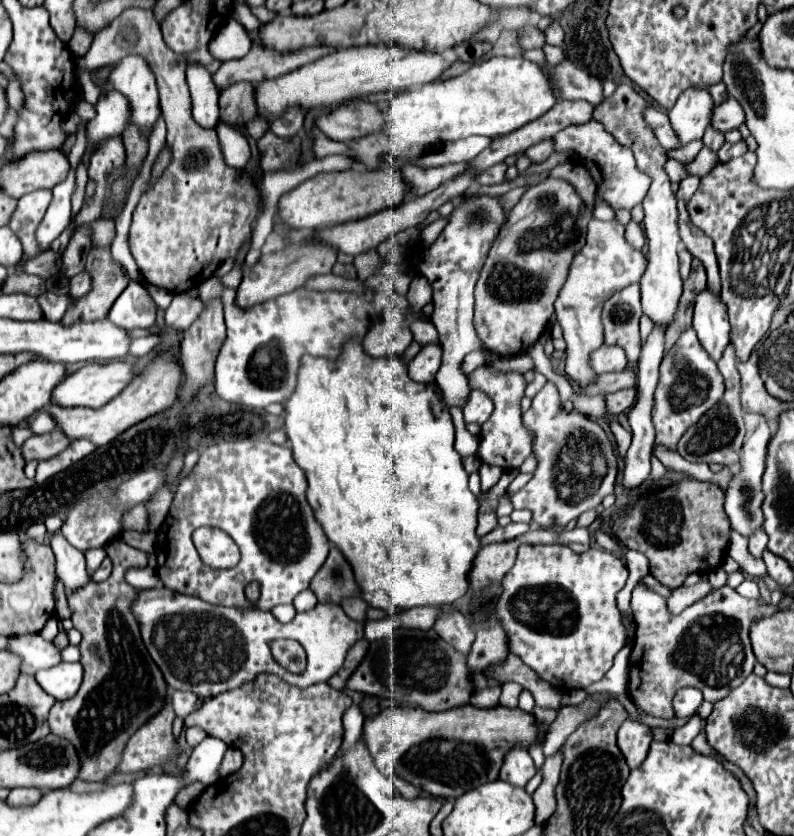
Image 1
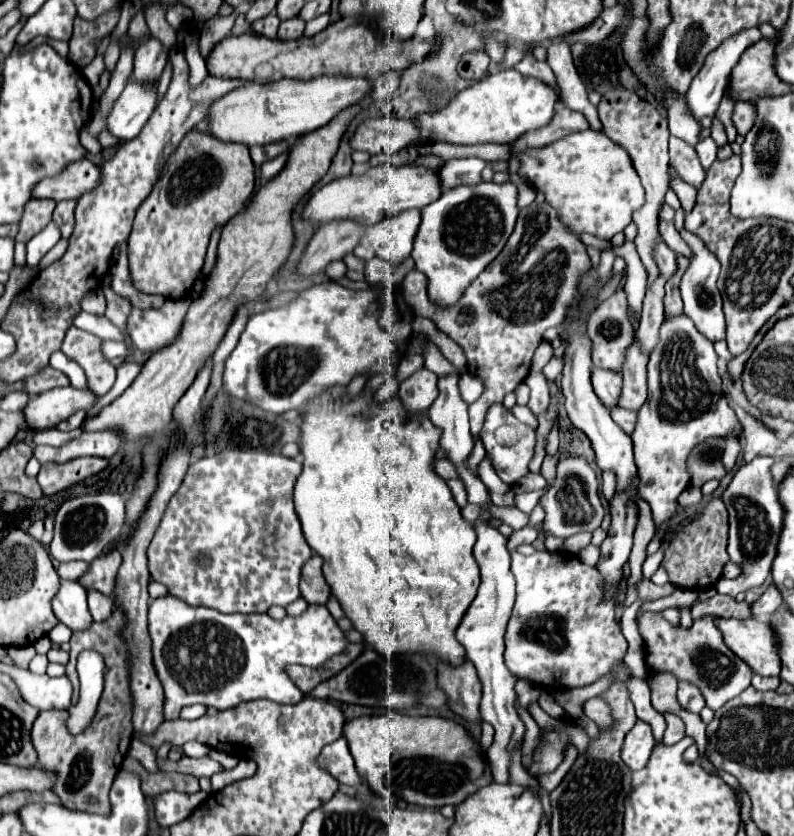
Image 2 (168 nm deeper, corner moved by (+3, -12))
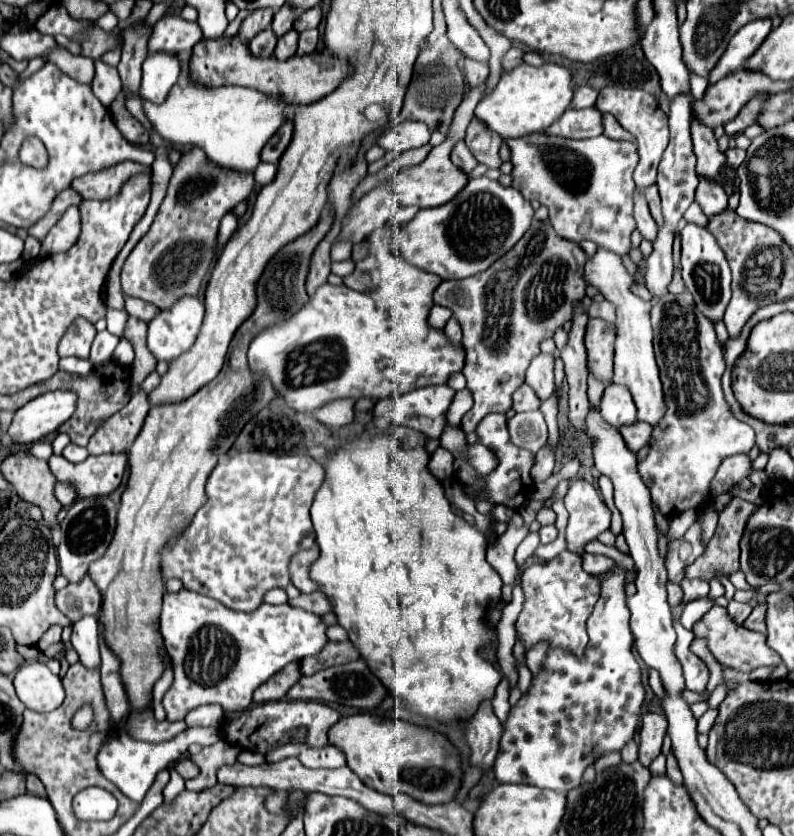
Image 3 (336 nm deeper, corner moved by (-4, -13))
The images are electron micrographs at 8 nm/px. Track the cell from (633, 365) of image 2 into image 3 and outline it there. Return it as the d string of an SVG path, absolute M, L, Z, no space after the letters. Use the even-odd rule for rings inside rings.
M598 247L596 253L588 257L584 265L584 281L590 287L596 287L598 293L604 299L612 301L616 307L616 343L614 343L612 381L628 387L628 391L632 393L636 409L638 409L638 421L644 421L656 427L666 413L666 401L664 401L660 373L658 373L658 365L656 365L654 349L652 349L652 327L650 327L650 315L648 315L652 305L632 293L634 277L624 267L622 257L616 257L616 253L604 247Z

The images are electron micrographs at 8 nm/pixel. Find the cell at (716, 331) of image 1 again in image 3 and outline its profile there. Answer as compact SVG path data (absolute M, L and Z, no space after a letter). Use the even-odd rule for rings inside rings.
M688 223L680 231L680 237L682 237L682 279L686 283L686 289L694 295L696 307L712 321L718 321L724 317L724 309L730 301L730 281L732 281L724 251L720 249L710 231L694 223Z

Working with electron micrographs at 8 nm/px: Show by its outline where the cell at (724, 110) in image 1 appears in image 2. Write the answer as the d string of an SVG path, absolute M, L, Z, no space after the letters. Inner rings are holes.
M735 102L733 110L733 126L737 128L737 134L745 136L749 128L753 126L753 104L751 102Z

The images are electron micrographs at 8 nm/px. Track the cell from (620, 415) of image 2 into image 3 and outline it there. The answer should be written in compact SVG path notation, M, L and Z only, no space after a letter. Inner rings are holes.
M636 421L636 425L620 427L620 435L622 435L626 447L628 447L632 453L638 453L644 445L648 445L650 435L652 435L652 427Z

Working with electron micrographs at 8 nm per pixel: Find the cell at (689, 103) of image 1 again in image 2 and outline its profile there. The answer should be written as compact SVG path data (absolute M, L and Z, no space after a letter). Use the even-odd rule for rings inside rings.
M751 28L749 32L741 32L741 36L733 36L733 40L727 40L723 44L723 48L717 48L717 52L711 52L701 68L701 72L695 76L695 80L691 82L687 94L685 94L685 100L687 100L687 108L691 112L691 116L695 120L703 120L705 116L715 116L717 108L719 108L719 102L721 102L721 96L723 96L723 90L727 86L727 76L729 72L733 70L733 66L739 62L741 54L751 46L755 44L757 40L761 40L761 32L759 28Z

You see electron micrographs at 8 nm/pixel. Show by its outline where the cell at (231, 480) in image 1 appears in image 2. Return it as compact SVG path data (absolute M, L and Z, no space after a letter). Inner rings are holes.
M223 450L193 462L149 544L151 578L165 584L171 596L191 606L207 606L223 614L267 612L271 606L285 608L295 602L301 596L301 568L313 556L293 508L293 486L299 474L299 458L285 458L269 452ZM199 552L211 556L213 564L209 568L197 566Z

